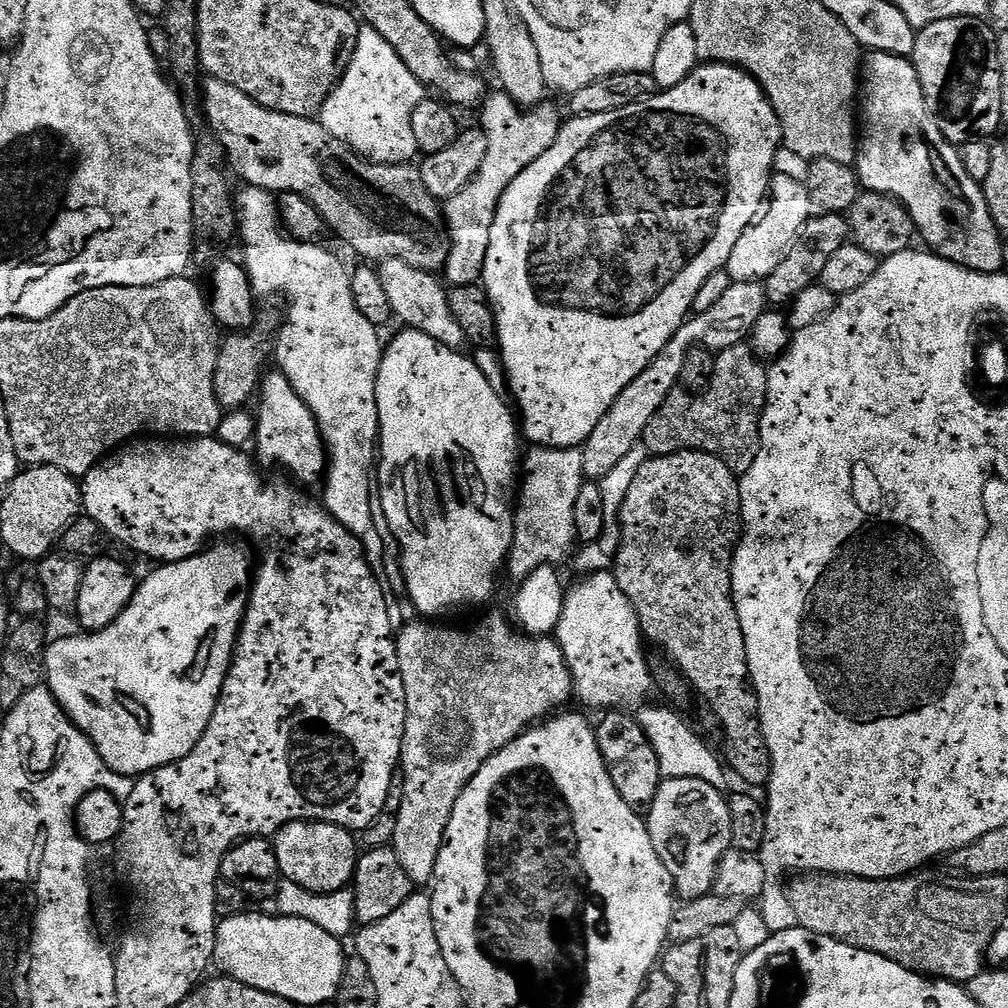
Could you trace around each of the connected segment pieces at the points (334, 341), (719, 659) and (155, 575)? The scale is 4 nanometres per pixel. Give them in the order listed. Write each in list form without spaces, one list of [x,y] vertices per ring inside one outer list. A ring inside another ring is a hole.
[[[241,187],[238,192],[238,236],[244,239],[242,263],[248,270],[257,297],[281,292],[288,299],[288,324],[281,323],[274,344],[279,371],[294,386],[298,398],[310,406],[320,427],[326,449],[326,479],[322,503],[329,514],[350,534],[359,538],[368,565],[382,586],[386,614],[394,626],[405,623],[396,588],[388,577],[384,559],[394,544],[382,523],[378,503],[378,441],[380,419],[376,379],[382,343],[377,325],[366,322],[350,294],[349,269],[319,243],[302,244],[282,231],[280,213],[273,193],[261,188]]]
[[[679,452],[678,454],[670,454],[669,456],[652,456],[646,462],[642,462],[642,467],[638,469],[638,475],[634,477],[633,484],[630,485],[630,491],[626,494],[626,502],[622,502],[622,510],[620,511],[620,549],[617,550],[614,557],[614,563],[616,563],[616,568],[614,567],[614,575],[618,586],[622,586],[622,594],[626,594],[626,598],[630,598],[630,606],[634,606],[636,611],[636,617],[640,623],[640,631],[642,633],[643,639],[647,641],[649,645],[657,644],[660,648],[665,648],[668,651],[667,659],[671,661],[675,667],[680,669],[680,672],[684,676],[685,680],[688,681],[693,693],[697,697],[701,696],[702,699],[708,703],[708,708],[710,711],[716,715],[716,720],[720,723],[720,728],[724,731],[724,756],[723,759],[726,761],[728,759],[728,764],[745,780],[748,784],[760,784],[760,786],[767,785],[770,774],[772,773],[772,759],[770,758],[770,750],[766,746],[764,741],[764,735],[760,729],[760,703],[756,697],[756,690],[752,687],[752,675],[750,674],[750,666],[748,665],[748,655],[746,654],[746,642],[744,641],[744,635],[742,634],[742,622],[738,622],[738,610],[736,609],[736,603],[732,601],[732,553],[734,551],[734,546],[739,545],[740,538],[742,535],[742,521],[740,518],[740,482],[738,477],[732,473],[730,466],[726,466],[726,462],[722,462],[716,456],[711,456],[705,452]]]
[[[216,542],[207,550],[199,554],[186,557],[185,560],[173,559],[171,562],[161,563],[145,580],[141,579],[136,586],[134,598],[100,632],[81,631],[80,636],[64,636],[61,640],[51,641],[50,647],[44,655],[44,671],[46,673],[46,686],[51,690],[56,701],[62,706],[62,710],[69,716],[78,730],[82,730],[94,742],[98,754],[114,770],[123,776],[139,778],[145,772],[152,772],[167,764],[177,764],[182,758],[194,750],[194,746],[206,734],[206,726],[210,726],[210,718],[216,709],[216,703],[220,701],[222,686],[228,677],[228,670],[232,666],[232,654],[236,650],[236,637],[240,635],[240,625],[244,623],[244,611],[248,608],[248,598],[252,595],[252,582],[254,579],[254,556],[248,553],[249,545],[224,544],[228,542]]]

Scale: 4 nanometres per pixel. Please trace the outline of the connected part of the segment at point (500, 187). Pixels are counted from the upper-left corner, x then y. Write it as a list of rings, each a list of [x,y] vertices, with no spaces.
[[[496,90],[479,109],[478,128],[486,138],[486,158],[482,158],[482,166],[471,182],[461,192],[451,196],[442,208],[448,238],[452,243],[448,261],[442,270],[443,279],[449,285],[470,286],[481,283],[486,250],[490,250],[490,226],[494,226],[496,207],[502,194],[506,194],[506,186],[510,186],[510,182],[514,182],[514,178],[518,178],[518,174],[522,174],[530,162],[542,158],[542,154],[554,146],[560,133],[560,112],[548,103],[541,102],[525,110],[515,104],[503,90]]]

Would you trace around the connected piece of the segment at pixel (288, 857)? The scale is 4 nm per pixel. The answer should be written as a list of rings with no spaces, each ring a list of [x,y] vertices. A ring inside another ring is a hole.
[[[295,820],[276,833],[274,843],[281,877],[290,882],[298,882],[298,886],[302,886],[306,890],[317,894],[321,892],[337,892],[339,888],[349,887],[355,877],[358,840],[347,828],[337,824],[327,824],[321,820]]]

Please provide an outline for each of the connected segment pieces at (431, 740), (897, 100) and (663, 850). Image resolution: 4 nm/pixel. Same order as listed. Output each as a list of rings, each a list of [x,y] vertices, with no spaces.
[[[488,616],[477,628],[472,628],[469,632],[464,628],[443,628],[440,624],[443,623],[416,618],[413,624],[411,622],[405,623],[395,637],[398,666],[402,674],[402,686],[406,690],[406,726],[404,727],[404,741],[402,742],[399,763],[399,767],[403,768],[405,772],[405,792],[401,809],[397,812],[397,829],[394,830],[390,846],[398,854],[398,862],[402,862],[402,870],[406,870],[406,878],[410,878],[413,885],[416,886],[420,886],[420,884],[431,885],[436,874],[438,854],[444,845],[444,835],[446,834],[446,826],[450,822],[450,814],[454,814],[454,806],[458,802],[462,790],[466,790],[466,786],[474,778],[474,774],[478,774],[478,770],[482,770],[482,766],[491,756],[501,752],[507,744],[514,742],[537,722],[559,713],[567,705],[564,703],[570,698],[573,699],[574,696],[572,675],[566,666],[566,658],[555,639],[548,636],[529,636],[513,627],[510,620],[510,625],[508,625],[508,620],[504,616]]]
[[[869,51],[862,60],[862,107],[858,112],[858,120],[862,125],[862,135],[858,140],[856,150],[856,175],[860,178],[860,183],[867,191],[880,192],[884,196],[892,196],[903,205],[904,209],[910,214],[910,218],[916,224],[916,230],[919,239],[925,240],[927,247],[936,255],[946,258],[955,264],[961,264],[963,268],[969,268],[975,272],[999,273],[1000,268],[1004,264],[1004,244],[1002,234],[994,226],[994,218],[990,218],[990,210],[986,210],[986,198],[984,197],[984,189],[981,184],[974,182],[974,178],[970,178],[970,174],[966,174],[965,168],[962,166],[962,158],[958,151],[957,145],[952,144],[942,134],[942,130],[938,130],[938,122],[930,114],[930,110],[926,106],[926,98],[922,94],[922,82],[918,82],[918,74],[916,67],[912,65],[911,59],[895,56],[894,54],[886,54],[885,52]]]
[[[694,778],[665,779],[652,807],[647,809],[646,823],[650,842],[670,870],[672,887],[681,901],[702,898],[713,891],[716,868],[732,848],[730,810],[725,793],[713,784]]]

